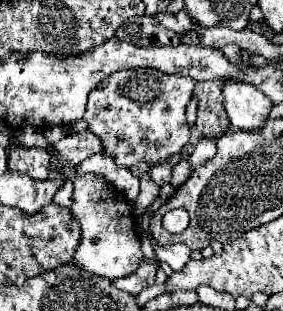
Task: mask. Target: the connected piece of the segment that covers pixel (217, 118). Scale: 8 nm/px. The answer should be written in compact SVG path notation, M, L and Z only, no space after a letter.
M213 80L207 84L199 84L195 88L195 96L199 98L195 126L207 138L219 138L231 126L231 122L227 120L227 114L223 112L223 100L221 100L223 84L225 84L223 80Z

